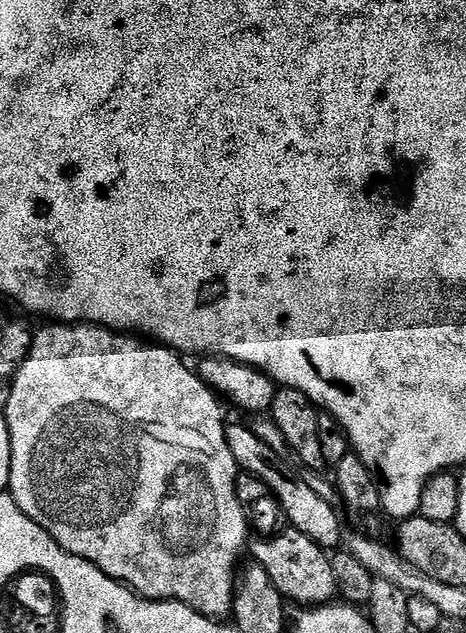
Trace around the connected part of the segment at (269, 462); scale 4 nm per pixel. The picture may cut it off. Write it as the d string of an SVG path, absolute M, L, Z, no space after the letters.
M229 424L226 432L230 451L236 456L237 466L245 474L252 474L268 485L271 496L276 498L283 516L285 513L292 520L291 528L297 533L305 533L324 550L335 550L335 545L340 541L340 517L336 514L335 507L287 461L289 458L285 454L274 451L274 447L258 439L255 428L247 429L244 425Z

